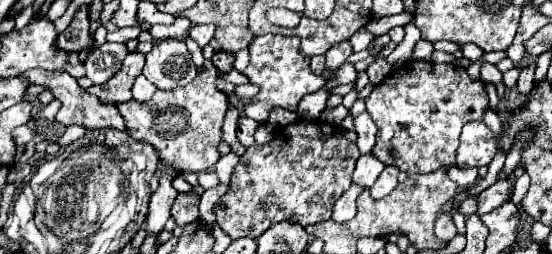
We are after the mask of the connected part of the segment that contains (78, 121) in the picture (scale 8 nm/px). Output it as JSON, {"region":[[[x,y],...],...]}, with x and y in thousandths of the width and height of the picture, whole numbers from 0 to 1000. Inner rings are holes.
{"region":[[[54,272],[33,303],[47,303],[54,331],[72,335],[85,346],[101,390],[112,398],[112,421],[100,457],[101,476],[112,492],[145,492],[152,508],[181,508],[181,500],[210,500],[228,516],[228,476],[221,476],[221,453],[214,445],[210,413],[188,413],[170,374],[156,366],[138,319],[138,303],[123,295],[120,280],[83,280],[83,272]]]}

